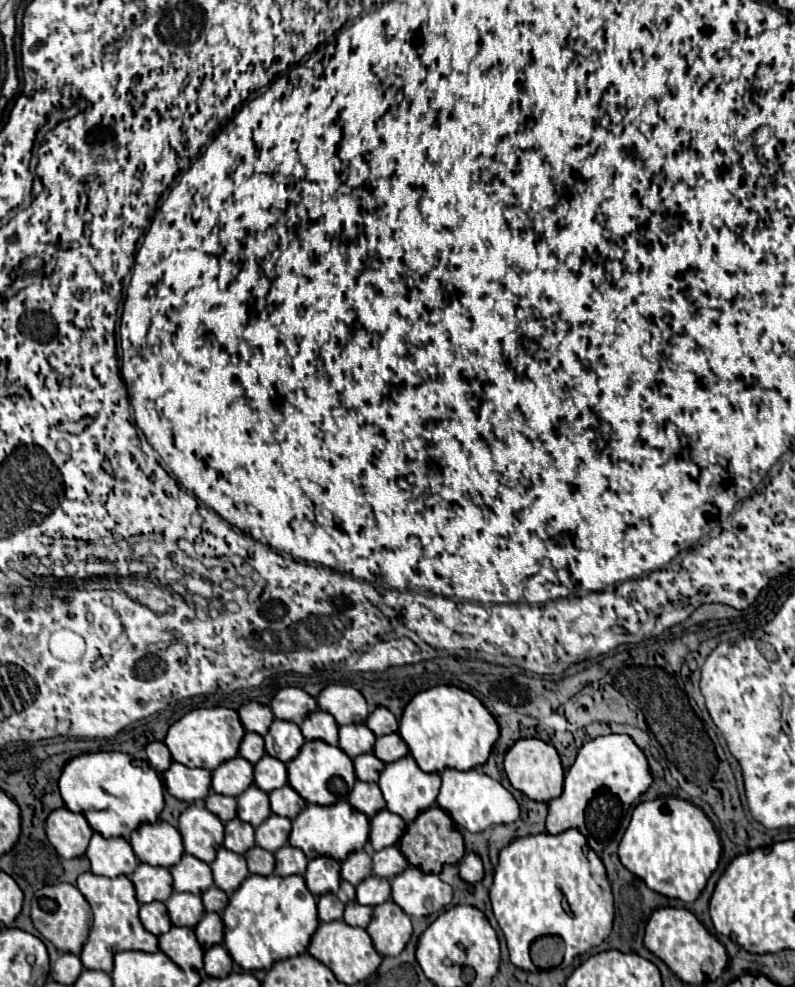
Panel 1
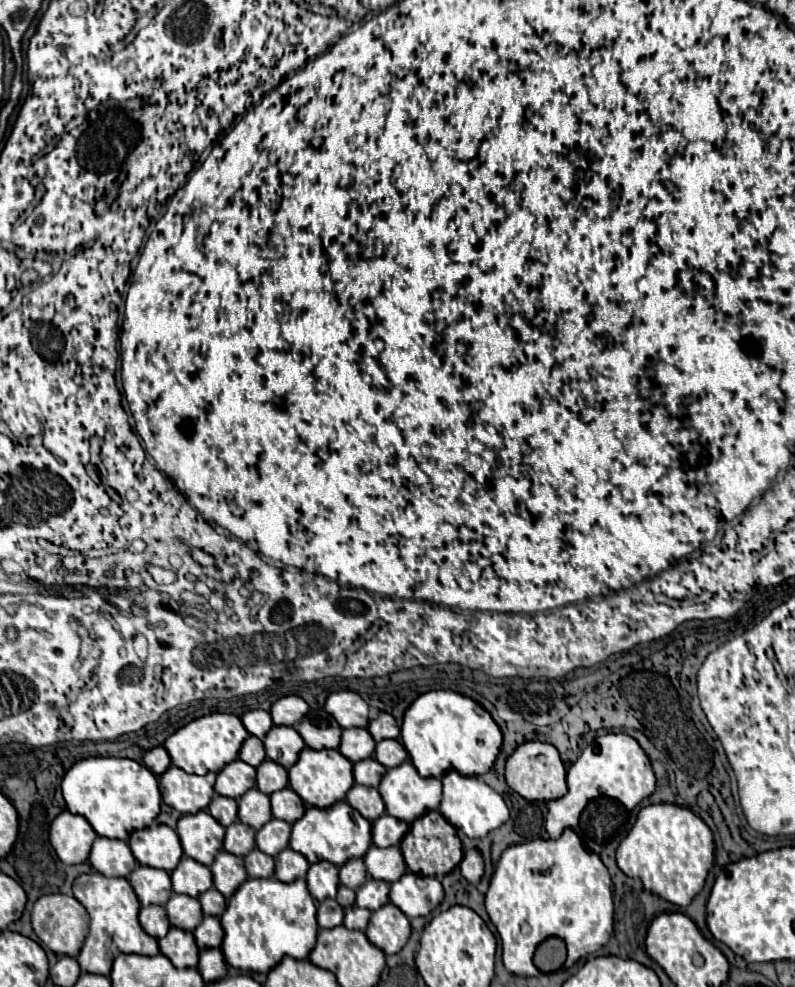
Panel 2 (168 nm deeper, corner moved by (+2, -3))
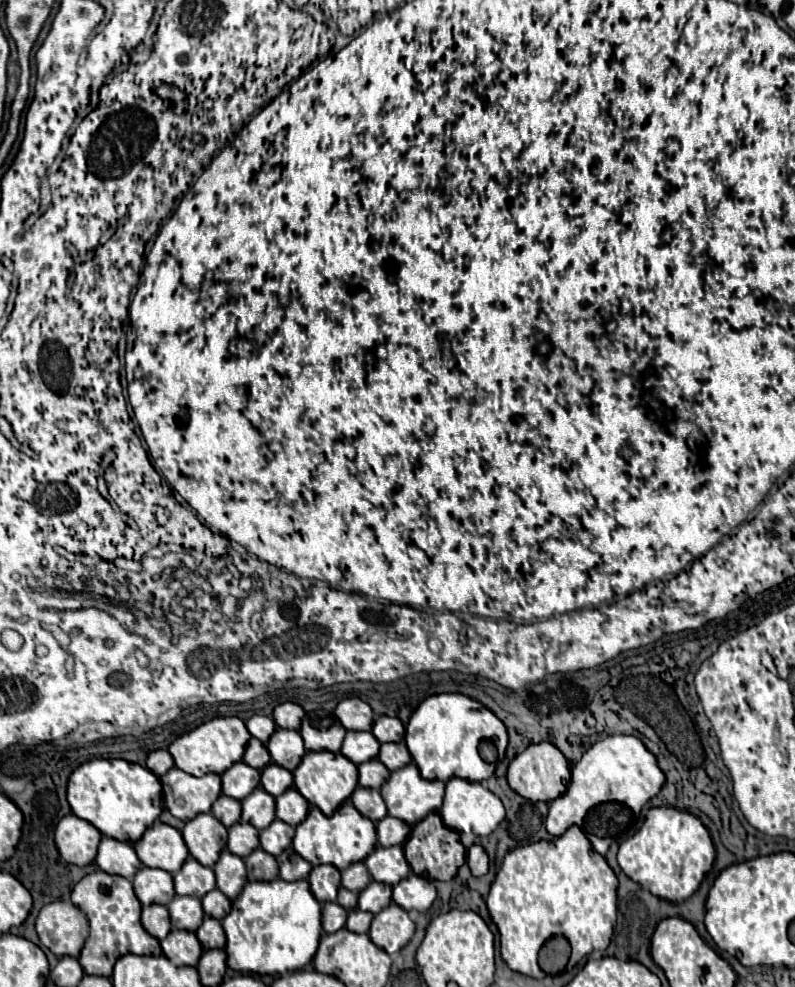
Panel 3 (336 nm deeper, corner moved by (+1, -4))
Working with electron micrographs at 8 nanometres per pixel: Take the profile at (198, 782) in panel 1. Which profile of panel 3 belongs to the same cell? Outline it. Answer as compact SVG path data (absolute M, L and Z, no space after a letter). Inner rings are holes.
M172 767L166 775L162 775L160 783L168 811L184 821L194 819L200 813L210 813L212 803L222 793L220 775L210 773L204 777L194 777L186 775L178 767ZM178 799L182 799L184 805L178 805Z

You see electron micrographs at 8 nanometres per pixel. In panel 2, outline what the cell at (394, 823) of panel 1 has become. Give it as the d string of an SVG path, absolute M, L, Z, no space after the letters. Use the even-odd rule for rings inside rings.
M383 814L373 822L373 844L387 848L387 846L397 846L401 838L407 834L409 824L401 822L389 814Z

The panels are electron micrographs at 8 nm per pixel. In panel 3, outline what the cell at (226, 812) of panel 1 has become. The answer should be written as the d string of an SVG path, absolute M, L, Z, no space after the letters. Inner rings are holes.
M220 795L212 805L212 815L224 823L224 827L232 827L240 821L240 801Z

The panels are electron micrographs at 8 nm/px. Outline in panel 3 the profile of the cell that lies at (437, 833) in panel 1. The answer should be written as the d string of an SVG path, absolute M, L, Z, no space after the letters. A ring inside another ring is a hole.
M430 813L426 819L422 819L412 827L412 833L404 843L404 855L416 875L436 881L450 881L456 875L458 867L462 867L466 861L466 849L460 843L458 833L446 827L438 813Z

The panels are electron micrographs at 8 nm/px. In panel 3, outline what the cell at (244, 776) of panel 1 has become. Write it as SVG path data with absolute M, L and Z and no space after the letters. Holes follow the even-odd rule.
M244 761L234 763L234 767L226 769L222 775L222 793L242 801L250 791L260 787L260 771L246 765Z

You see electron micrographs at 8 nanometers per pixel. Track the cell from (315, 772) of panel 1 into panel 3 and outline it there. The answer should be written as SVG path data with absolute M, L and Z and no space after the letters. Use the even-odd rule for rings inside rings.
M308 751L294 771L294 785L310 805L318 807L324 815L332 815L346 799L350 799L352 791L358 787L358 769L342 753Z

